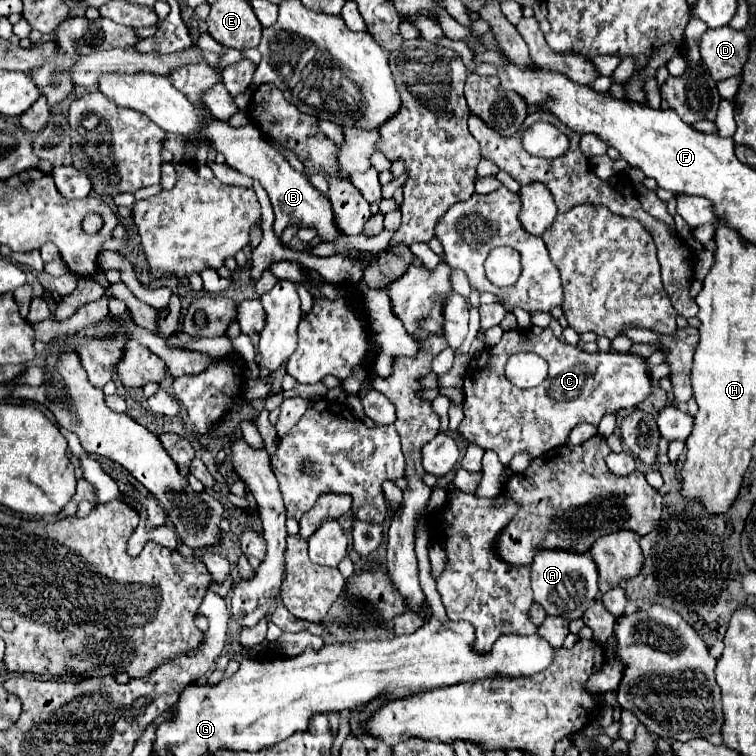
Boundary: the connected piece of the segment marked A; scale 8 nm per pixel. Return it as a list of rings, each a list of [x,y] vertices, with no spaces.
[[[540,550],[536,554],[532,568],[532,592],[534,602],[538,602],[548,616],[560,616],[566,620],[578,620],[598,596],[598,574],[596,564],[588,554],[566,554],[562,550]]]

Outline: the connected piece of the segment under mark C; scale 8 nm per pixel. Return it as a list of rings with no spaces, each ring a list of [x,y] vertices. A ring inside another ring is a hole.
[[[544,328],[540,336],[528,330],[508,330],[504,332],[502,340],[494,346],[486,346],[478,358],[468,364],[464,376],[464,420],[458,426],[458,432],[464,436],[468,444],[474,444],[482,450],[494,450],[504,466],[510,464],[512,456],[518,450],[530,452],[534,458],[546,454],[548,450],[562,446],[576,424],[588,422],[598,426],[600,418],[606,412],[618,412],[622,408],[636,408],[636,404],[644,402],[650,396],[650,378],[646,374],[646,360],[634,354],[620,354],[620,352],[594,352],[588,354],[578,346],[570,346],[558,340],[550,328]],[[514,352],[534,352],[548,362],[548,382],[540,384],[532,390],[520,390],[512,386],[504,376],[504,364]]]

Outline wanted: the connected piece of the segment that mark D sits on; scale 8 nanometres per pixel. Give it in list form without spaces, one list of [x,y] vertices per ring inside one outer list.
[[[722,26],[708,30],[700,42],[700,56],[714,80],[726,80],[742,72],[748,60],[750,40],[744,30]]]

